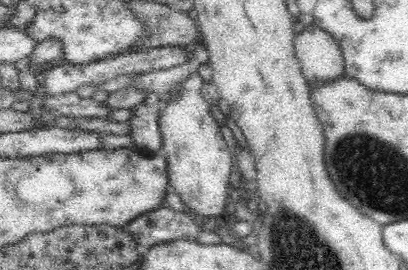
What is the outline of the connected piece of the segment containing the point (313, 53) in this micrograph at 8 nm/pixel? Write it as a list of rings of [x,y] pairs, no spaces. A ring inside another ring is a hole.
[[[313,22],[296,34],[295,55],[309,84],[334,80],[343,76],[344,57],[338,43]]]

